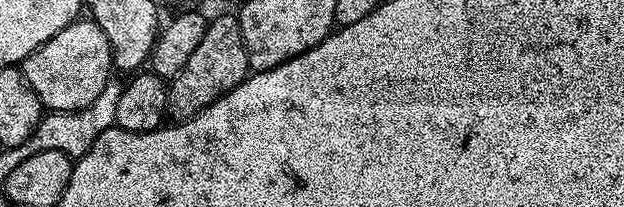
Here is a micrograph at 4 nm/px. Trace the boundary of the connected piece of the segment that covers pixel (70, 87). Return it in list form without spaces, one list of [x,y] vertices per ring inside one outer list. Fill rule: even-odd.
[[[81,17],[66,25],[62,33],[54,33],[46,45],[27,55],[22,70],[24,80],[34,93],[38,93],[41,104],[49,112],[86,109],[86,105],[90,105],[90,101],[94,101],[113,78],[110,41],[91,18]]]

